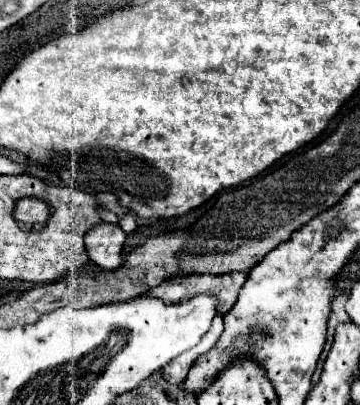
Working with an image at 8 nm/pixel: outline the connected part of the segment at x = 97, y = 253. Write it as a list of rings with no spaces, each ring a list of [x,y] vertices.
[[[97,223],[85,233],[85,247],[93,263],[105,271],[113,271],[121,265],[121,249],[125,243],[125,231],[117,223]]]

